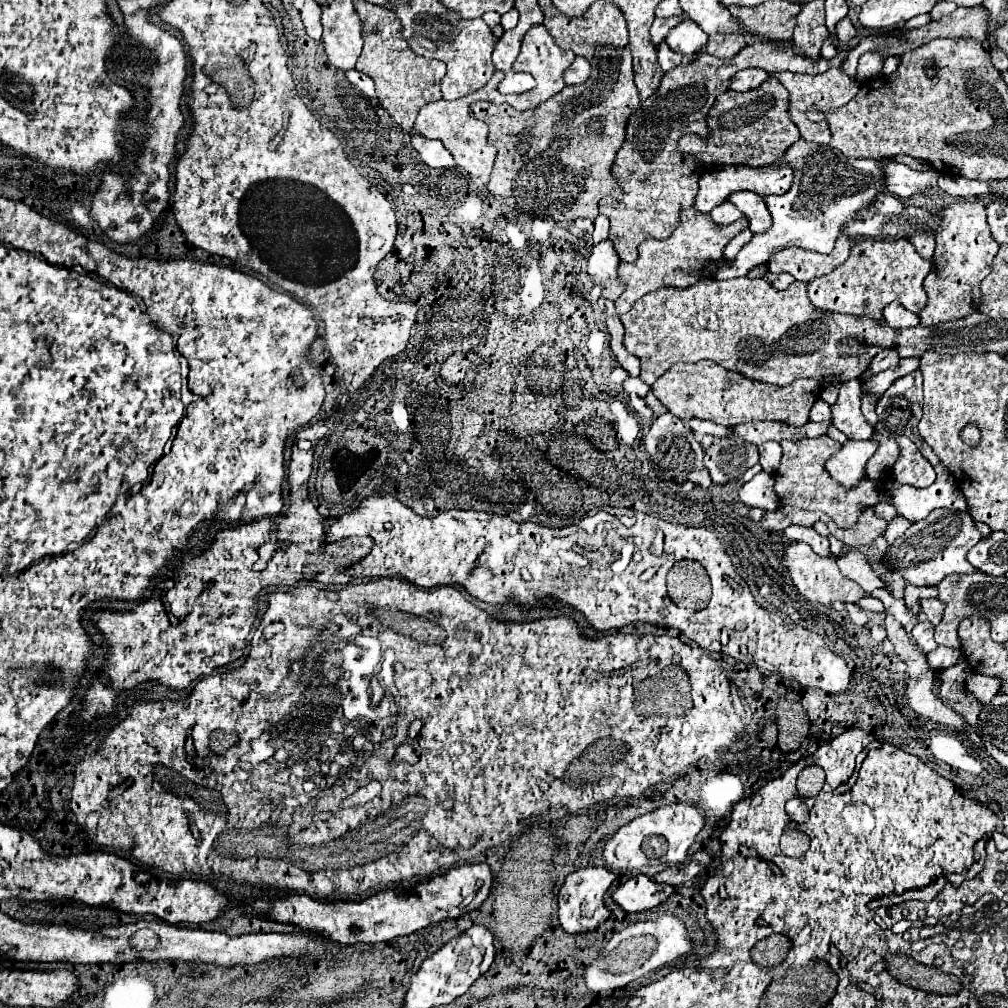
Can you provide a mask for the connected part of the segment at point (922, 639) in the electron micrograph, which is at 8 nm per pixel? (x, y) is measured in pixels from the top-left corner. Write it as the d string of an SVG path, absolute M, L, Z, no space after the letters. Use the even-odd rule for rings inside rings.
M928 621L916 625L912 631L914 631L914 639L922 649L924 653L935 650L938 647L936 641L934 641L934 625L930 625Z

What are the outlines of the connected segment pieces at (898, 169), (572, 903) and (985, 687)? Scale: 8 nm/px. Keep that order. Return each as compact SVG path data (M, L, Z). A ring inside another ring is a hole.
M884 159L884 173L888 175L886 189L898 197L912 197L916 193L938 189L940 171L934 169L914 171L906 165L896 165L894 161Z
M588 867L588 869L574 871L566 877L566 881L560 889L560 895L558 895L558 917L560 917L560 925L566 933L578 935L578 933L594 931L604 921L610 919L612 911L606 907L604 895L610 889L614 879L616 879L616 875L606 867Z
M972 673L966 679L966 687L968 691L972 691L980 703L990 701L996 693L1000 693L1002 687L1002 679L1000 677L990 677L990 675L982 675L982 673Z

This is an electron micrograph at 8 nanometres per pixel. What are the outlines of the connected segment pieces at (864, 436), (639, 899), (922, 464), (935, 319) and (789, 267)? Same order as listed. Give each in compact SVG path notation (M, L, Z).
M858 379L841 383L838 401L832 405L832 421L850 440L867 440L873 434L861 411L861 383Z
M638 875L628 879L624 885L620 885L612 899L628 913L636 913L636 911L646 911L652 909L660 903L664 903L670 895L674 895L674 887L672 885L664 885L664 883L656 883L652 877L646 875Z
M898 435L896 441L902 449L900 459L892 467L892 475L888 475L888 479L884 479L880 487L886 489L894 483L908 483L916 488L929 487L936 479L934 468L908 437Z
M960 201L952 203L942 217L942 223L936 231L936 251L934 265L924 281L928 291L928 303L919 313L920 323L924 327L934 327L944 321L962 319L978 311L980 307L980 283L990 273L994 255L998 253L998 243L992 241L986 211L982 203Z
M840 235L840 241L836 241L836 247L830 255L790 247L776 253L768 261L768 269L770 273L790 273L798 281L812 281L834 271L848 259L848 255L850 255L850 239L846 235Z

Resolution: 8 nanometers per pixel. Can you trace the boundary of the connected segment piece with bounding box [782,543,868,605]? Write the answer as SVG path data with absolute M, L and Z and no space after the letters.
M792 543L786 549L786 557L784 557L784 567L788 567L790 577L796 585L796 589L808 599L808 601L816 601L816 603L824 603L824 605L832 605L832 603L858 603L858 599L862 595L868 595L862 591L862 587L858 587L856 583L852 583L852 579L844 577L840 573L840 569L836 567L836 559L832 557L820 557L812 551L810 545L806 543Z

